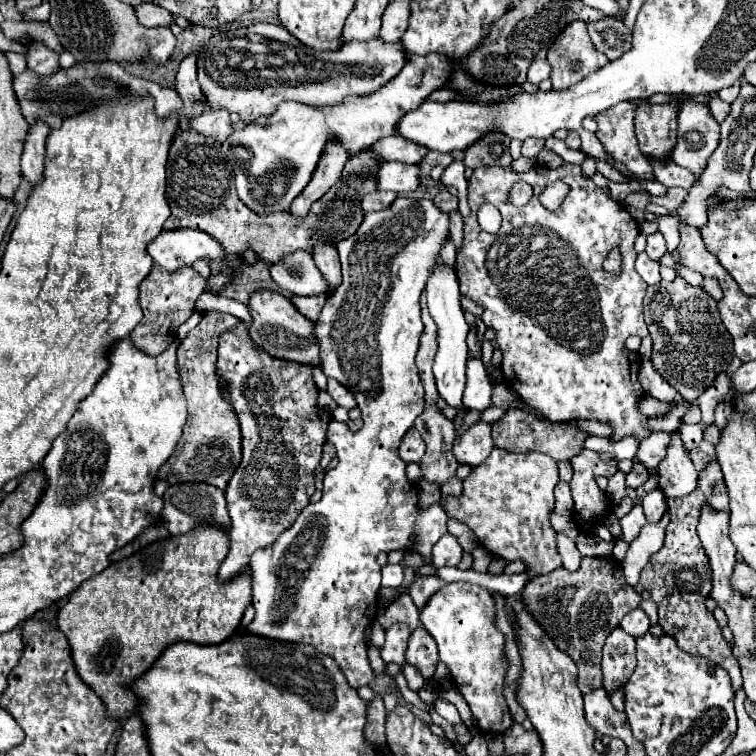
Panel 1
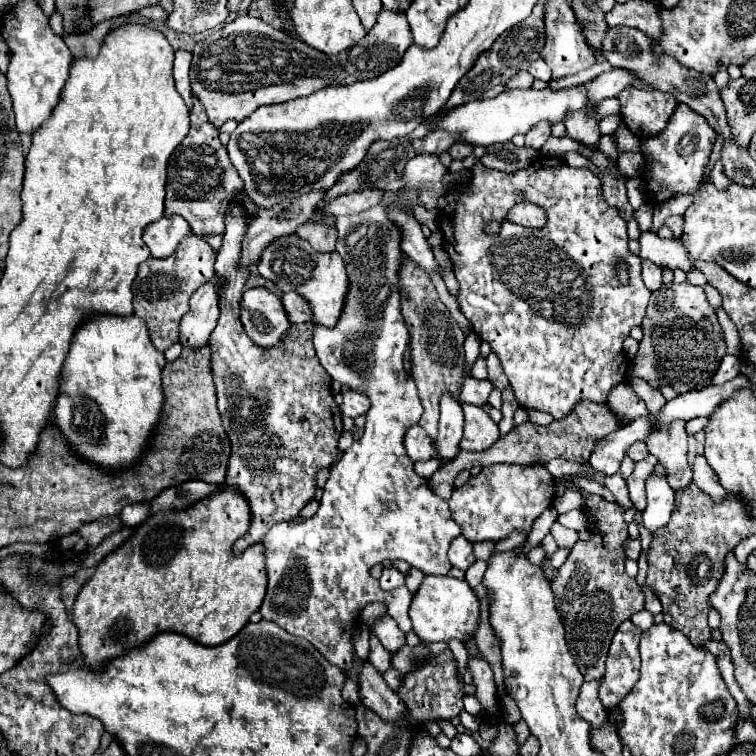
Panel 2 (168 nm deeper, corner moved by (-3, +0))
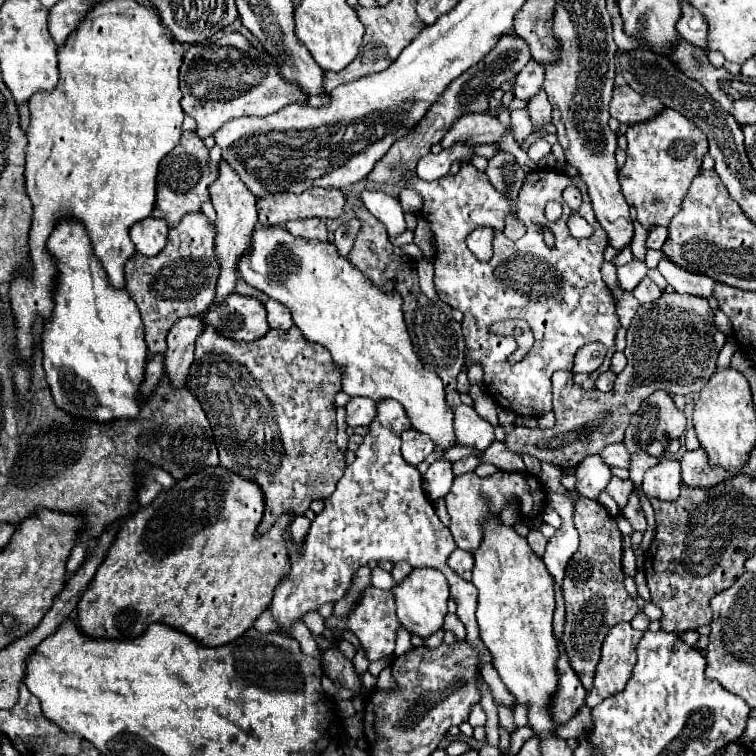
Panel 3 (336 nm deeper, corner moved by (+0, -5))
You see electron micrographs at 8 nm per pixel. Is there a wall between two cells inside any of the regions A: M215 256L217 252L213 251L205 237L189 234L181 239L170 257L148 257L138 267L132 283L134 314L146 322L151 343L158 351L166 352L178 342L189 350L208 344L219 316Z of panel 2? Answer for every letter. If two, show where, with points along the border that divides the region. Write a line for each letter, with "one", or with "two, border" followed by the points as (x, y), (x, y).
A: two, border (215, 276), (209, 278), (189, 297), (188, 310), (180, 318), (178, 324), (179, 341)

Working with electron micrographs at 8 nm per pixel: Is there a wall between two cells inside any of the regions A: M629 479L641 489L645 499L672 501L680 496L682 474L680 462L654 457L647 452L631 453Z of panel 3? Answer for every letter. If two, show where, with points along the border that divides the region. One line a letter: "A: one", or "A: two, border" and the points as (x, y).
A: two, border (661, 458), (643, 475), (641, 483), (637, 487)

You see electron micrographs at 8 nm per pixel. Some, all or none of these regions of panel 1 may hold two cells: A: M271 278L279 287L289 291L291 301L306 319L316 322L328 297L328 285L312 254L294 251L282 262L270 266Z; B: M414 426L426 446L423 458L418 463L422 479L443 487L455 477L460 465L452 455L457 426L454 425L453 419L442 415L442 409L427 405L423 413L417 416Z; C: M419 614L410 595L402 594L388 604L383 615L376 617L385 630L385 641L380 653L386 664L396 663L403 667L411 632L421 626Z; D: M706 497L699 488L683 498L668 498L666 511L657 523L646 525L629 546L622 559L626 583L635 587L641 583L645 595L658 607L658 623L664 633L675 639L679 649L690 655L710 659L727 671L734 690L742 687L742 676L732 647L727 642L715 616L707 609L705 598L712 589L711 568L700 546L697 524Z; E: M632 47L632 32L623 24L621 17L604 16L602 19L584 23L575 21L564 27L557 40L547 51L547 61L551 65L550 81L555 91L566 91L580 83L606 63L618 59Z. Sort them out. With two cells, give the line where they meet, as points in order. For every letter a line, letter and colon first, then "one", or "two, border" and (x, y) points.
A: two, border (327, 294), (295, 294), (291, 296)
B: one
C: two, border (385, 630), (397, 622), (404, 622), (412, 630)
D: two, border (667, 507), (669, 519), (664, 528), (663, 542), (640, 570), (640, 581)
E: two, border (586, 23), (590, 42), (610, 60)

